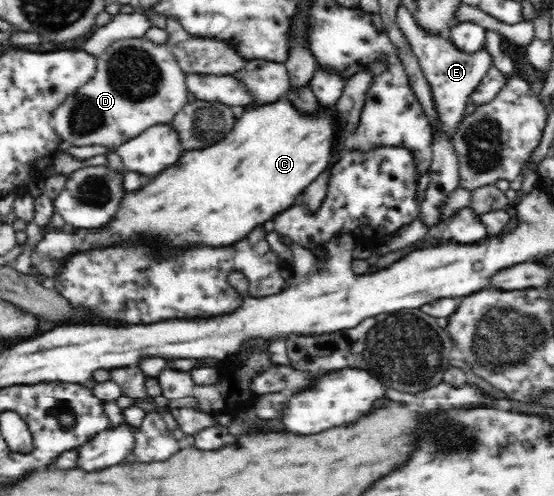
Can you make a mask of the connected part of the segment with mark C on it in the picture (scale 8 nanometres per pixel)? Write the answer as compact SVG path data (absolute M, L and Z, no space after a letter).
M284 97L259 107L249 107L236 120L232 132L226 134L220 142L203 149L185 151L172 166L159 172L144 188L127 192L118 212L105 226L96 229L75 229L70 226L48 228L32 252L32 267L35 272L53 278L56 282L60 268L70 256L114 244L128 244L130 240L136 240L137 235L154 235L156 240L166 240L172 248L180 248L184 242L210 242L214 247L240 242L248 237L254 227L273 220L280 211L299 202L307 186L324 173L332 160L337 159L344 136L345 127L334 105L317 106L315 111L300 111L295 103Z

